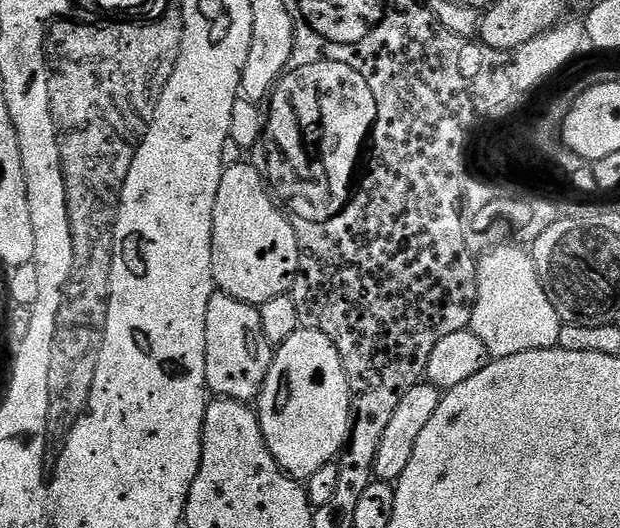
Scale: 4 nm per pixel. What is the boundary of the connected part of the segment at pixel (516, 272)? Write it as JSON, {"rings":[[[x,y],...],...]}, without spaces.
{"rings":[[[501,247],[478,260],[477,297],[469,329],[486,345],[490,356],[501,358],[531,349],[557,346],[561,318],[547,297],[532,256],[517,247]]]}

